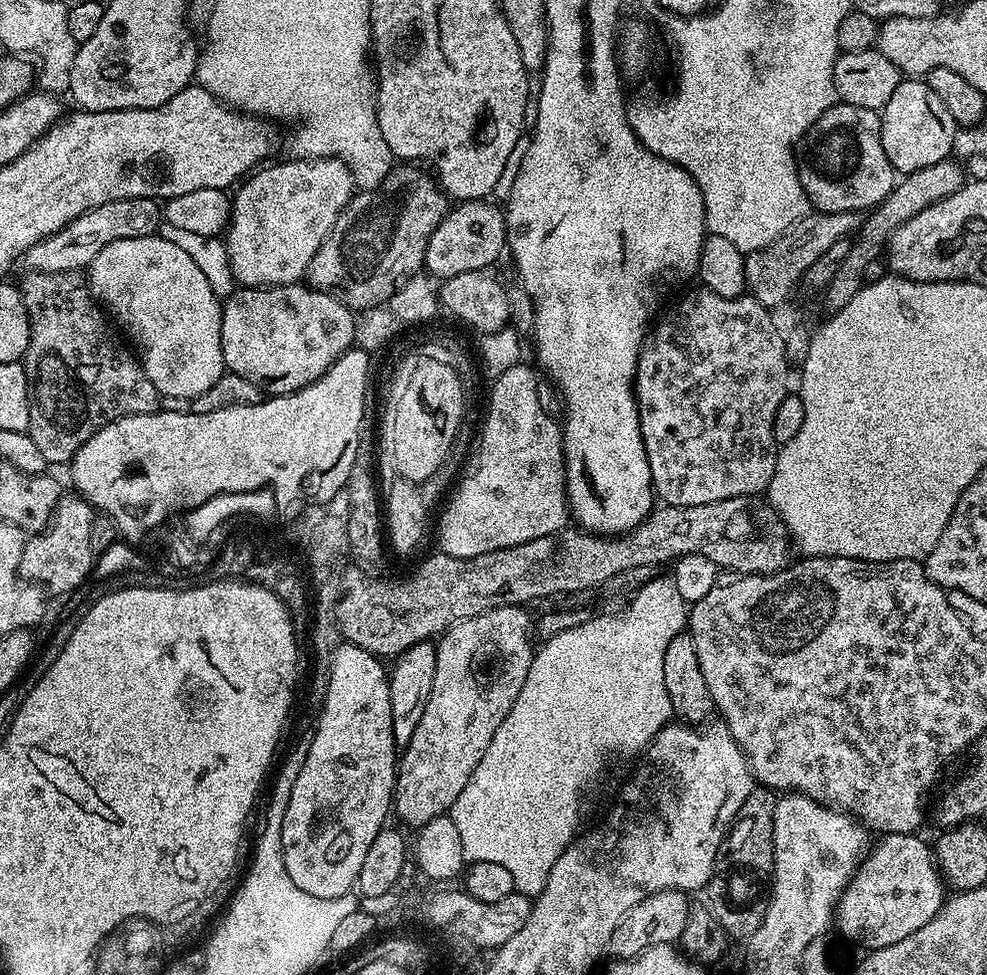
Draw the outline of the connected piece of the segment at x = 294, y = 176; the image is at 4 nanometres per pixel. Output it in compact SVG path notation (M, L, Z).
M334 156L291 159L285 164L269 163L253 171L231 197L231 216L222 239L228 265L237 285L245 288L274 288L277 284L297 283L307 273L314 254L318 254L318 246L322 246L332 231L332 223L354 195L354 173L343 160Z

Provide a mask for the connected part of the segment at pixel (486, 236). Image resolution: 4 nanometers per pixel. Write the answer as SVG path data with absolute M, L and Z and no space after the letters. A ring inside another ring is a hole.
M466 200L449 207L426 246L424 268L429 277L443 282L454 278L454 274L466 274L466 270L492 268L495 260L505 255L508 231L504 228L504 212L488 203L492 202Z

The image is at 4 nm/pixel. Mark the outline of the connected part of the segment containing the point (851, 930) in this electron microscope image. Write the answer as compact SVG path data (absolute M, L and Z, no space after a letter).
M889 832L879 837L880 844L873 843L870 851L861 859L860 867L853 874L851 882L844 887L844 892L839 900L836 901L836 910L834 913L834 928L835 931L840 931L846 939L852 944L857 944L863 950L871 950L881 948L882 946L894 946L894 942L902 942L902 938L906 938L909 934L914 934L914 930L924 926L926 922L930 922L930 918L934 918L934 914L938 914L938 910L946 899L946 885L940 878L940 869L936 867L936 858L933 849L924 840L919 840L919 835L911 832Z

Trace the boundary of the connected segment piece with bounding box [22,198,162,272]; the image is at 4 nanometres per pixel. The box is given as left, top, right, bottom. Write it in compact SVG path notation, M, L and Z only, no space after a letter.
M118 198L118 202L106 202L102 206L94 206L94 210L86 210L86 214L74 218L65 228L58 229L53 236L47 236L42 242L30 246L30 250L22 257L22 264L25 264L28 272L80 272L91 264L98 250L102 250L102 246L108 246L110 242L118 242L122 238L151 236L161 224L162 208L157 201L150 198Z

